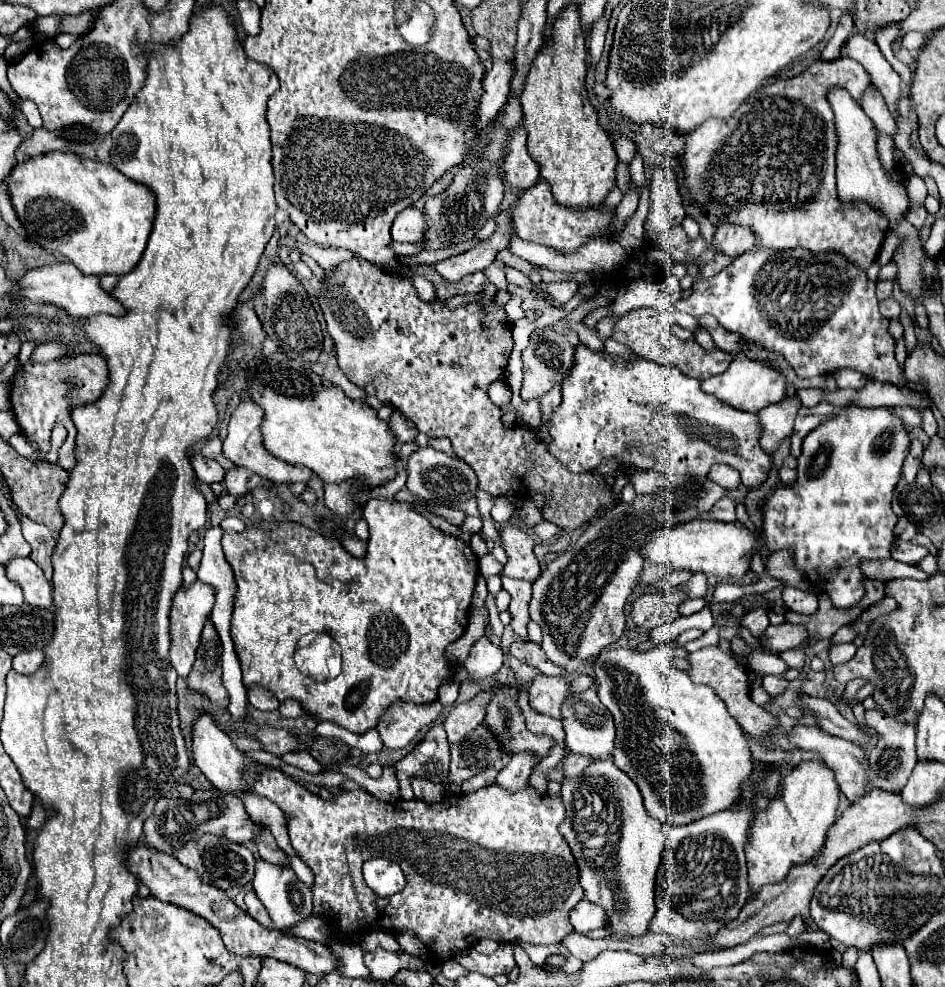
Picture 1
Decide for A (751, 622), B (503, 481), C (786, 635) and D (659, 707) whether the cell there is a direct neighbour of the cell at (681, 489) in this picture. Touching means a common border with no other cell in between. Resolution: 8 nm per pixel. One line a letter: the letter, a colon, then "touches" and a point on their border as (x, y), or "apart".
A: apart
B: touches (600, 513)
C: apart
D: touches (600, 652)

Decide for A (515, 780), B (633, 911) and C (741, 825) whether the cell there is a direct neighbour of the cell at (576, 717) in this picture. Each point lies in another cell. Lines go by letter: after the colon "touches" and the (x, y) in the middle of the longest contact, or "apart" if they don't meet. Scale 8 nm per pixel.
A: apart
B: touches (601, 759)
C: apart

